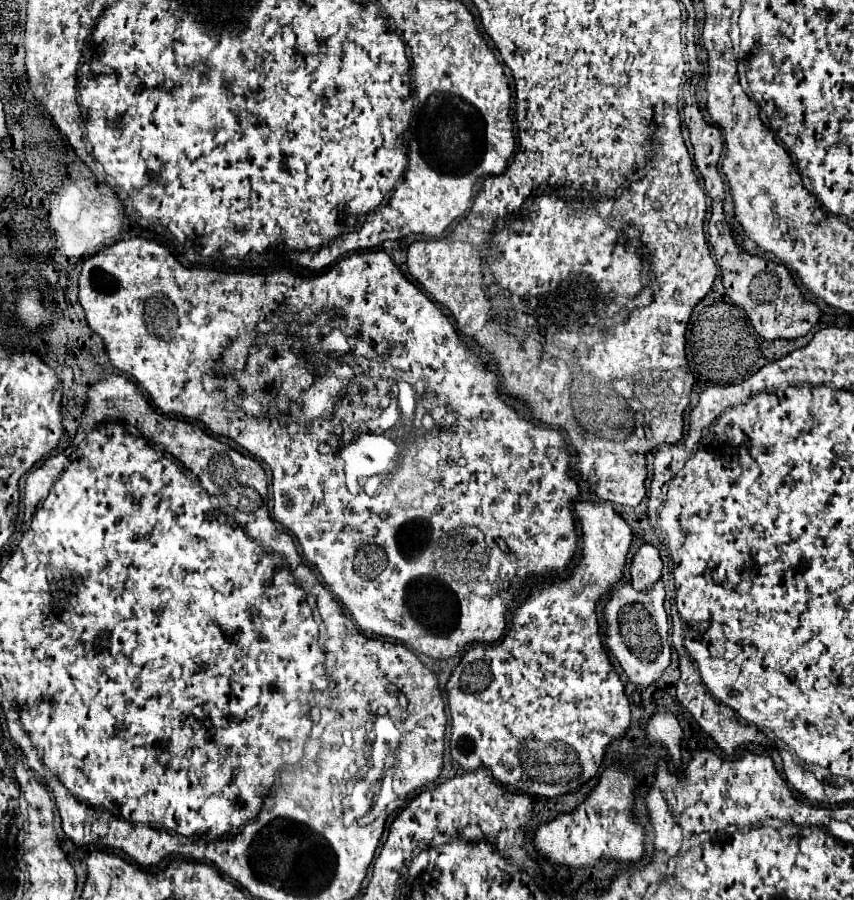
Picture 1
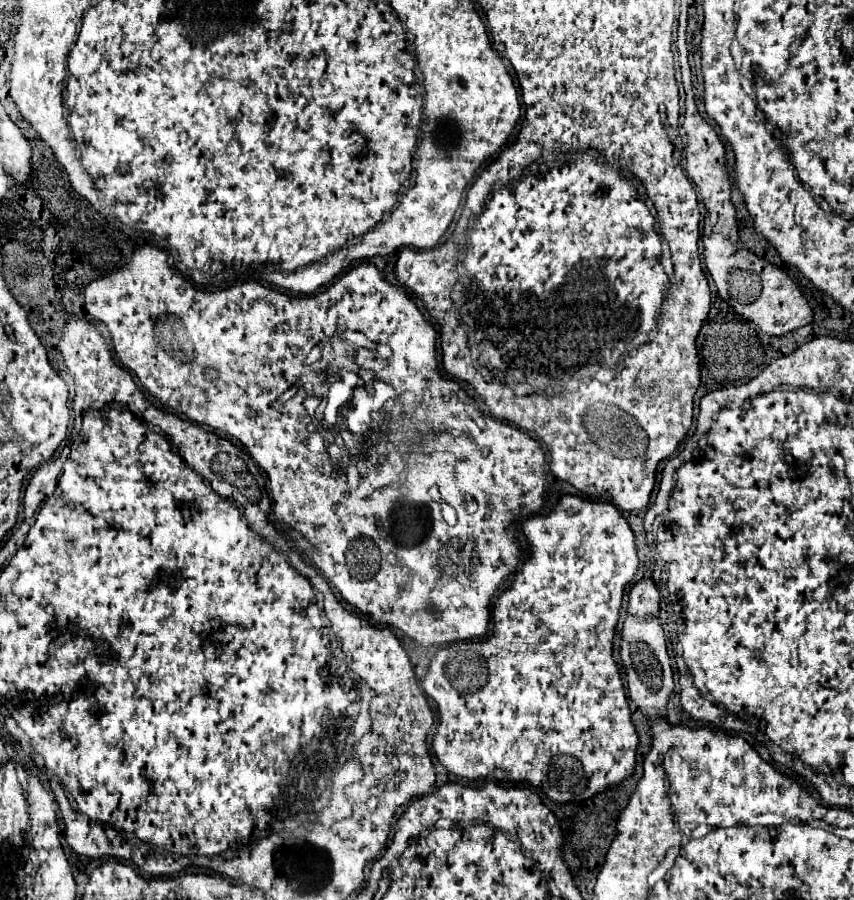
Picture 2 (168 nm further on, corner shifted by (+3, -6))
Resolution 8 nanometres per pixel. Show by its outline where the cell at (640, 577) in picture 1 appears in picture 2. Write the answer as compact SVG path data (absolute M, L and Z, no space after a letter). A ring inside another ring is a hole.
M641 578L629 590L627 612L635 618L657 618L659 616L659 590L651 578Z

